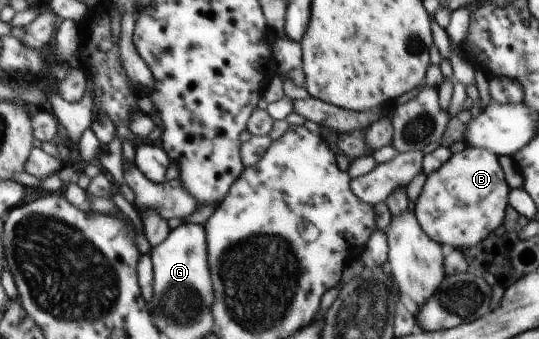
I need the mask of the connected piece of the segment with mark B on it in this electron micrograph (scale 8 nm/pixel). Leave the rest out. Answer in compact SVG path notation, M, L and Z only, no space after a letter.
M467 146L427 175L422 193L415 201L414 214L431 240L440 245L450 244L454 249L471 248L492 232L500 231L510 190L498 157L487 149Z

